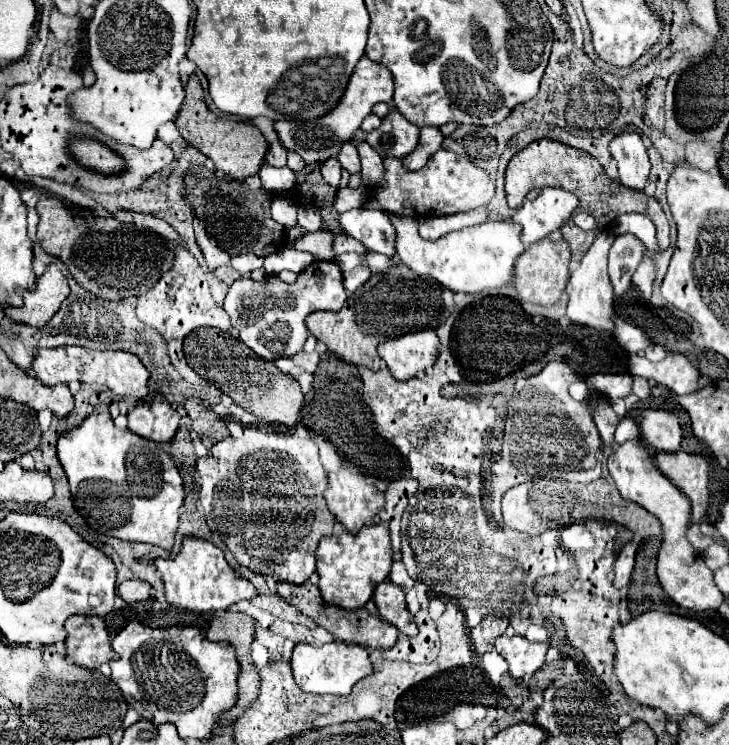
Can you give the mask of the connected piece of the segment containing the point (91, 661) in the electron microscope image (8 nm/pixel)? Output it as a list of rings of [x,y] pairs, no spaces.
[[[71,616],[65,622],[67,658],[81,668],[95,670],[103,662],[111,662],[115,652],[109,644],[109,634],[99,616]]]

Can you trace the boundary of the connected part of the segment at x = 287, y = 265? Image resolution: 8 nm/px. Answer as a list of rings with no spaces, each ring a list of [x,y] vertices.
[[[283,248],[271,256],[265,258],[265,272],[267,274],[279,274],[281,270],[291,270],[295,274],[299,274],[303,268],[311,266],[315,258],[311,254],[301,254],[297,250],[291,250],[291,248]]]

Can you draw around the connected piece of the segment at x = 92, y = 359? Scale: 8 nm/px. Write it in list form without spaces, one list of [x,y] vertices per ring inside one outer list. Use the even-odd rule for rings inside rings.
[[[59,346],[59,348],[47,348],[47,350],[37,350],[35,352],[35,360],[31,364],[31,368],[35,370],[37,378],[45,384],[45,386],[55,386],[59,382],[71,382],[71,380],[79,380],[79,382],[97,382],[97,384],[105,384],[107,388],[111,388],[115,394],[125,396],[125,398],[145,398],[147,396],[147,380],[149,380],[149,372],[147,368],[141,364],[139,358],[135,358],[131,352],[121,352],[121,350],[89,350],[89,348],[81,348],[81,346]]]

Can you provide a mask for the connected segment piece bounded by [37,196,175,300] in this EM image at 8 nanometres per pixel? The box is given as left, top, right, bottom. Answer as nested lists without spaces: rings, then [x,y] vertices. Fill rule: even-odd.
[[[53,196],[41,200],[37,204],[37,212],[39,212],[39,226],[37,226],[37,240],[41,242],[41,248],[47,254],[53,254],[55,258],[63,260],[65,266],[69,268],[71,276],[89,292],[93,292],[95,296],[103,298],[103,300],[121,300],[127,296],[139,296],[143,292],[147,292],[153,284],[159,282],[159,278],[163,276],[163,272],[171,270],[173,266],[173,250],[169,248],[169,240],[165,240],[163,236],[155,234],[149,228],[137,228],[135,224],[127,224],[117,220],[115,216],[89,216],[89,220],[77,220],[69,206]]]

